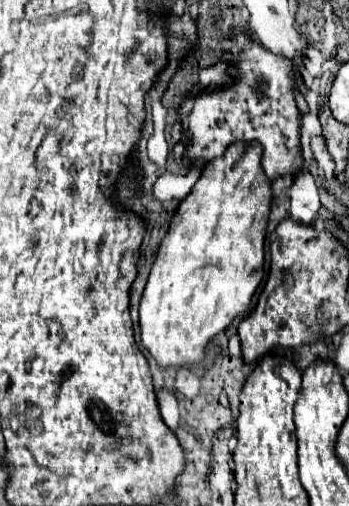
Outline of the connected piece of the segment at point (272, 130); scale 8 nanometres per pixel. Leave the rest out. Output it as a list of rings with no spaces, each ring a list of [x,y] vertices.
[[[256,41],[244,45],[238,67],[240,77],[236,85],[210,95],[192,95],[194,109],[188,115],[186,131],[190,139],[186,141],[186,155],[192,163],[198,157],[212,161],[234,141],[258,141],[264,147],[262,165],[270,179],[294,175],[306,163],[300,147],[300,111],[294,97],[294,73],[280,57],[274,57],[274,53],[262,49]]]

